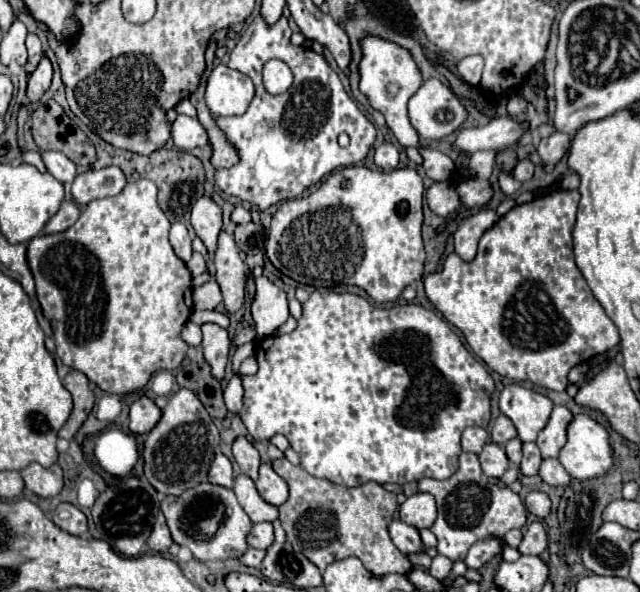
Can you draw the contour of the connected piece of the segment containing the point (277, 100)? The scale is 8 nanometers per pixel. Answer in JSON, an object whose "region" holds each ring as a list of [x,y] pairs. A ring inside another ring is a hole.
{"region":[[[256,17],[248,25],[230,53],[228,67],[246,73],[254,81],[256,95],[244,115],[216,117],[218,127],[238,149],[240,163],[216,171],[214,179],[226,195],[234,195],[260,209],[278,205],[284,199],[294,199],[334,169],[362,161],[376,141],[376,127],[344,91],[324,55],[310,47],[292,45],[290,35],[292,31],[286,17],[280,17],[274,27],[268,27],[262,17]],[[268,59],[284,61],[294,73],[292,87],[282,95],[270,95],[262,85],[262,65]],[[342,131],[350,137],[350,145],[344,149],[338,145]]]}

